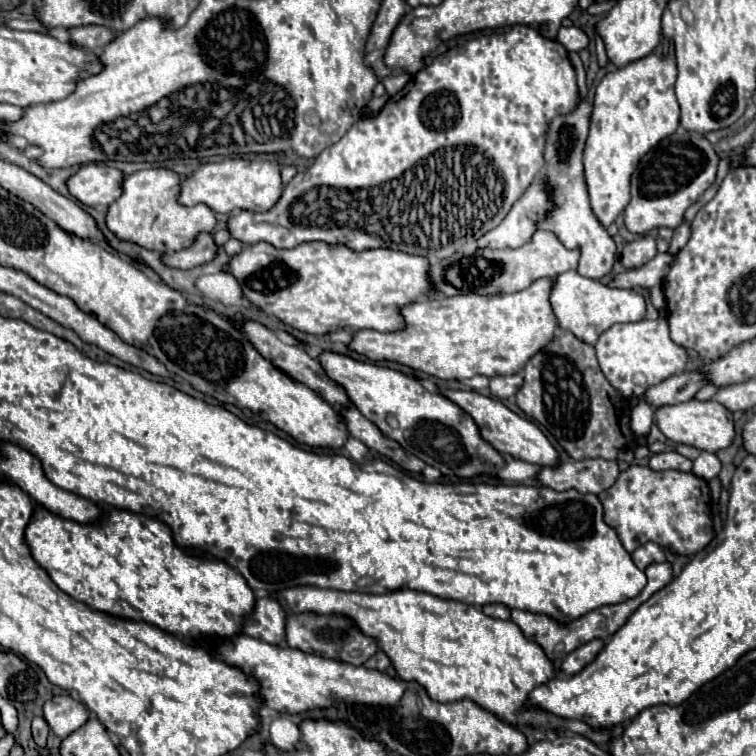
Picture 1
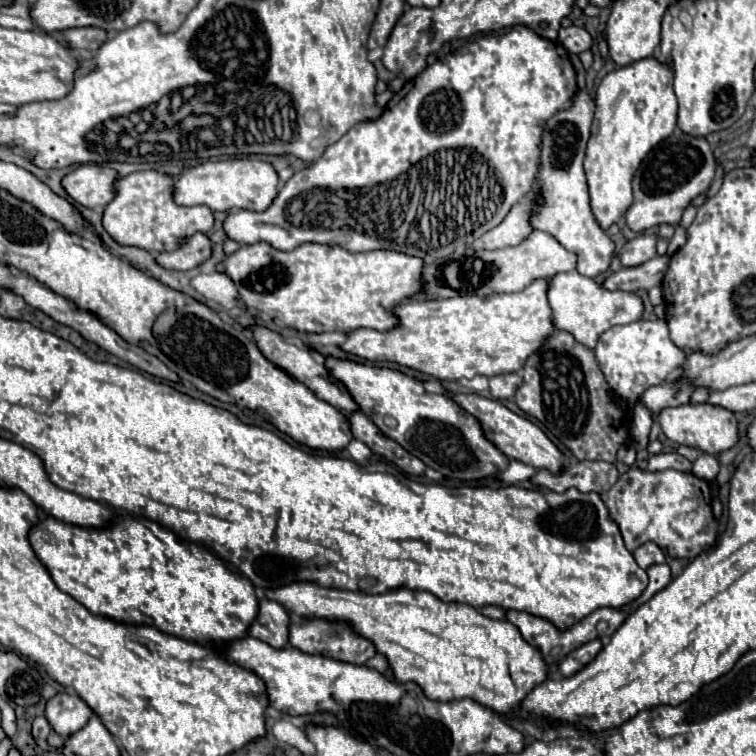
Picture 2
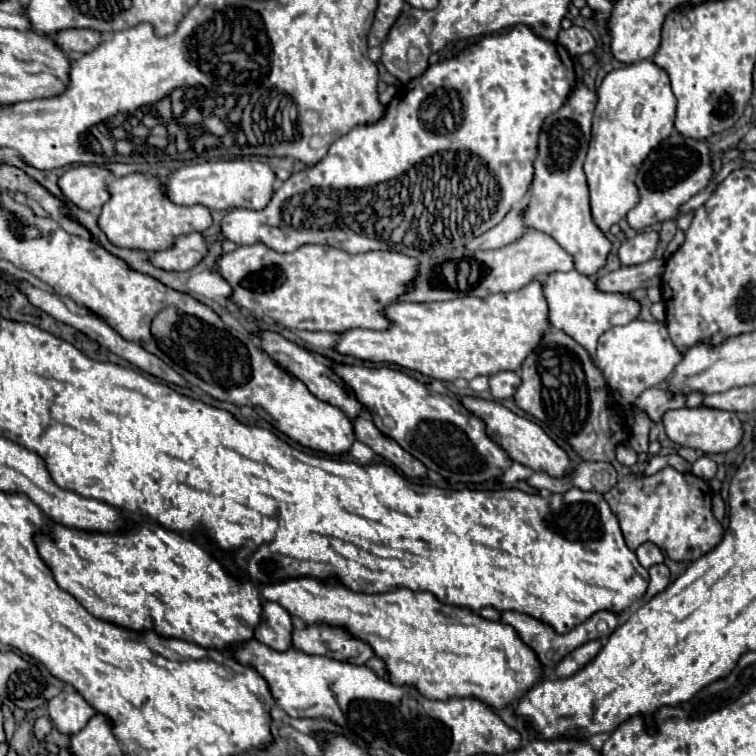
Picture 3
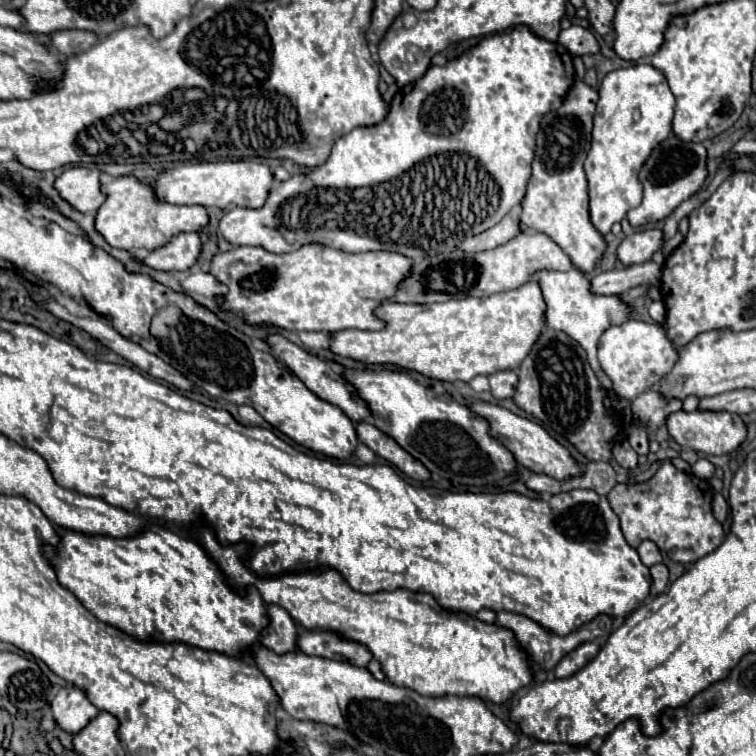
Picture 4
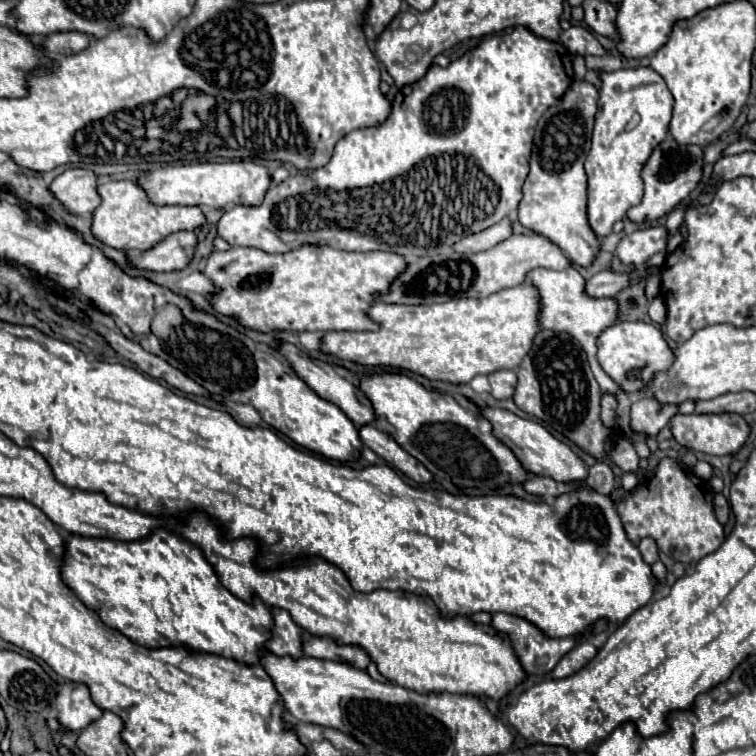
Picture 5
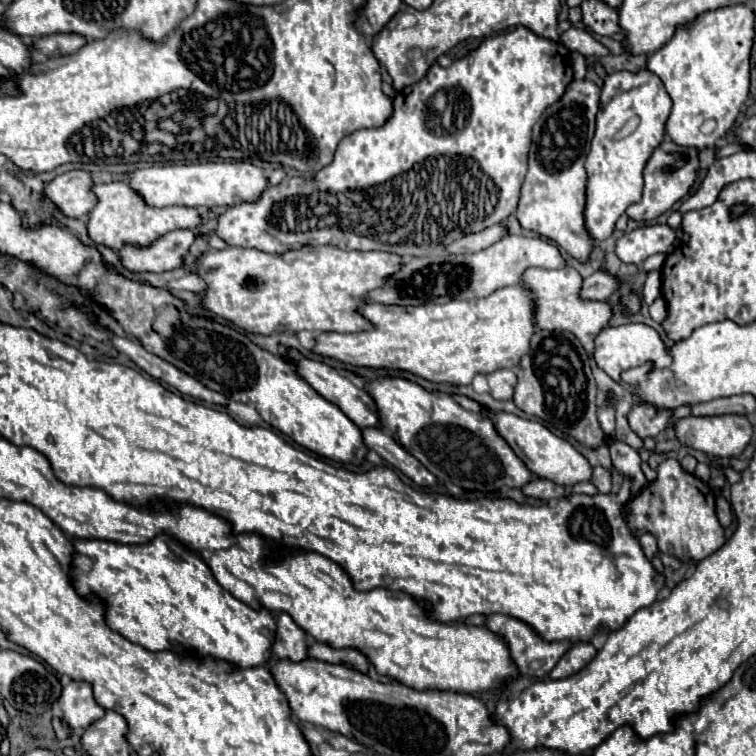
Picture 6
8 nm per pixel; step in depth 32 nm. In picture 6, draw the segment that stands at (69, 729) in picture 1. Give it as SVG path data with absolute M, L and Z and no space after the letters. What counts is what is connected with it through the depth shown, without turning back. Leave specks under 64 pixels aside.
M70 680L64 684L58 706L62 710L62 722L72 730L88 728L92 722L104 716L104 708L96 704L92 688L86 682Z

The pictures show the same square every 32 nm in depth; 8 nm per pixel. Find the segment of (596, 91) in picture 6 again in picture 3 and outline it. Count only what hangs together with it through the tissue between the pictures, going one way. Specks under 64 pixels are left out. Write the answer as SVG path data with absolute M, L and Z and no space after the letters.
M578 84L568 102L556 114L544 120L538 158L534 164L536 172L526 198L528 204L524 214L524 222L530 228L550 234L566 252L574 256L576 270L584 276L594 276L598 270L602 270L612 250L612 242L592 220L588 204L588 184L582 170L590 142L594 106L596 94L590 92L584 84Z

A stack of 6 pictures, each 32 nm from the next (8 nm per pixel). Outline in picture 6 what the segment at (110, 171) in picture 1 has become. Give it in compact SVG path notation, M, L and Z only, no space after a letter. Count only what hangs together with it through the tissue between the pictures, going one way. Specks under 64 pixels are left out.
M70 170L56 176L44 192L62 210L62 214L84 220L96 206L92 184L92 174L88 170Z

